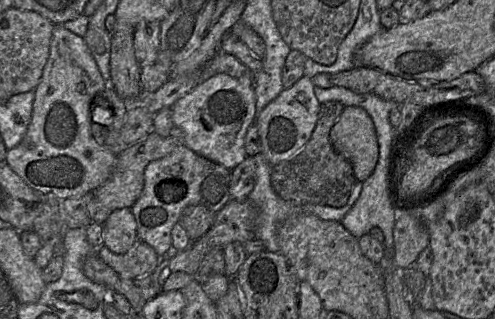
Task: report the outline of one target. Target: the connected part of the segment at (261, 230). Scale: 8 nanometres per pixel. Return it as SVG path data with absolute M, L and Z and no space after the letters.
M260 153L252 157L255 162L255 186L252 192L249 194L247 200L252 203L256 210L256 222L254 227L254 239L258 239L262 241L265 246L265 250L271 253L280 253L279 245L277 242L277 228L279 224L286 220L287 218L298 215L298 214L312 214L319 217L322 220L336 221L341 222L344 216L348 213L348 211L353 207L353 205L358 200L361 192L362 192L362 183L356 182L352 188L350 197L345 206L341 208L333 208L330 206L323 205L299 205L294 204L289 201L285 201L280 198L272 188L270 175L272 166L267 162L265 157Z

